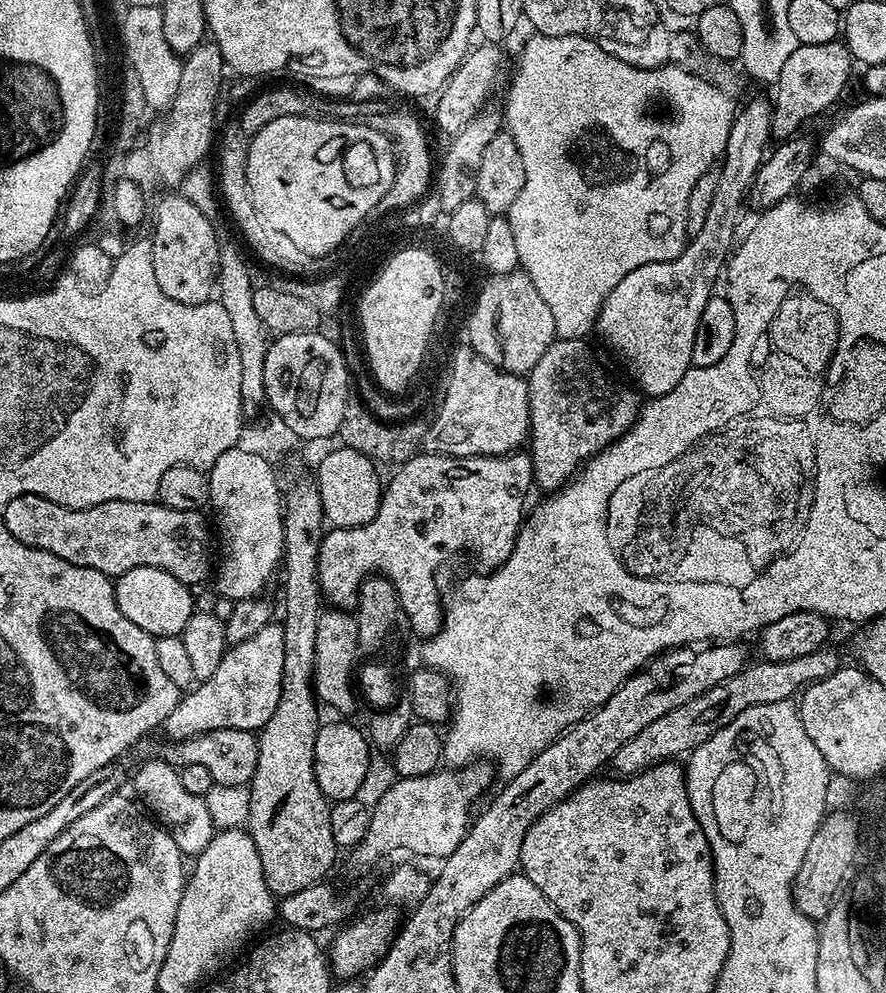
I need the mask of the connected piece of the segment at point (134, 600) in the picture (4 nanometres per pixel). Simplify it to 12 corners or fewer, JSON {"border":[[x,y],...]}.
{"border":[[138,566],[115,577],[118,610],[152,637],[179,636],[192,588]]}

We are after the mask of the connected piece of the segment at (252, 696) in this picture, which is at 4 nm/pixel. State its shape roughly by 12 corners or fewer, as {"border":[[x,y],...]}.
{"border":[[279,623],[231,645],[164,719],[255,733],[282,694]]}

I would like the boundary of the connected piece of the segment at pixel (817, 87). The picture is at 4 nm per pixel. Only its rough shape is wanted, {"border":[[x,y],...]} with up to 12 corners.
{"border":[[839,39],[797,44],[774,82],[772,134],[787,140],[844,92]]}

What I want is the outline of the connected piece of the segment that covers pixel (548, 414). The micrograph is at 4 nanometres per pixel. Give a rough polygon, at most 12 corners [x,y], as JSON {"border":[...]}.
{"border":[[587,339],[527,373],[535,487],[564,487],[640,417]]}

